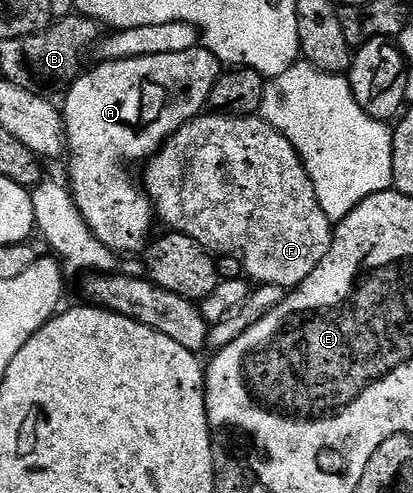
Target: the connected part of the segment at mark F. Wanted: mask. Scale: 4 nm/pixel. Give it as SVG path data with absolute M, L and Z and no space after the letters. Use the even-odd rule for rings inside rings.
M202 114L194 120L188 120L170 140L167 140L157 153L149 157L145 168L144 195L148 196L149 203L153 206L156 219L166 225L166 229L187 234L187 238L195 238L204 248L208 248L214 254L221 256L233 256L241 264L242 273L250 281L258 285L270 284L286 290L296 289L323 262L328 254L333 241L334 225L323 214L323 206L319 206L319 198L315 198L315 186L303 166L301 156L291 146L291 142L279 130L272 128L260 115L255 116L222 116L220 114Z

